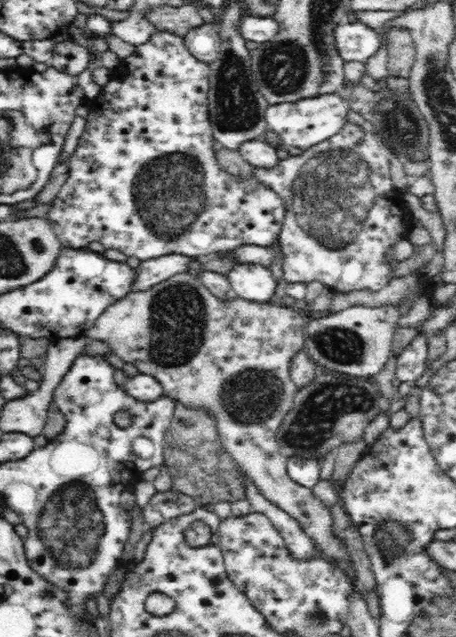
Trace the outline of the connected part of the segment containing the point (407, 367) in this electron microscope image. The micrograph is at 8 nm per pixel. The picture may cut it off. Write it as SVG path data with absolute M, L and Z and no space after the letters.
M418 334L396 357L396 379L413 384L428 369L428 336Z

